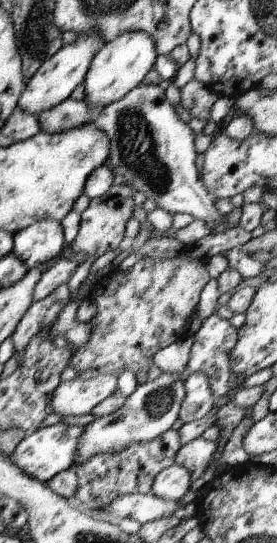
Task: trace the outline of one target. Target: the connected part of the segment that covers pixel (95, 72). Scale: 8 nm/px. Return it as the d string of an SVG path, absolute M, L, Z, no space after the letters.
M129 30L107 42L97 56L93 56L93 62L89 64L87 76L83 80L85 88L85 104L105 108L117 100L121 100L125 94L129 94L135 86L143 82L147 72L155 66L157 54L155 54L155 42L149 34L139 32L139 30Z

